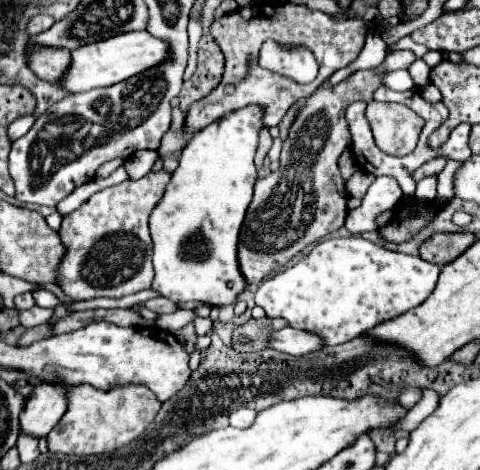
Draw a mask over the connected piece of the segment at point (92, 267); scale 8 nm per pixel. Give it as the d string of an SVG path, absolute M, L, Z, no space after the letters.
M160 170L150 172L140 180L126 180L122 184L104 188L92 194L78 210L64 216L58 234L66 254L58 264L56 284L68 298L122 298L150 288L154 272L148 216L156 202L162 198L168 178L170 176Z

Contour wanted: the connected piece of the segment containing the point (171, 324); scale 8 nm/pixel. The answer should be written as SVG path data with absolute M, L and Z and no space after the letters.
M176 310L176 314L160 314L156 320L156 326L166 330L166 332L178 332L186 324L192 324L196 320L194 310Z

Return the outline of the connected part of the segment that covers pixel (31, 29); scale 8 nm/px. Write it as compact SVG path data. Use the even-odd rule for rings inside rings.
M38 14L38 16L30 18L30 22L28 22L28 26L26 26L26 32L28 32L28 36L36 36L36 34L48 30L52 24L54 24L54 18L52 18L52 16L48 16L48 14Z

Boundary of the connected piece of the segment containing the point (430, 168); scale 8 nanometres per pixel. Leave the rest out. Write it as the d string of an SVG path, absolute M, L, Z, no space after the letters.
M438 156L438 158L432 158L430 162L426 162L424 166L420 166L418 172L414 172L414 180L420 180L424 176L430 176L430 174L440 174L440 170L446 166L448 158L444 156Z

